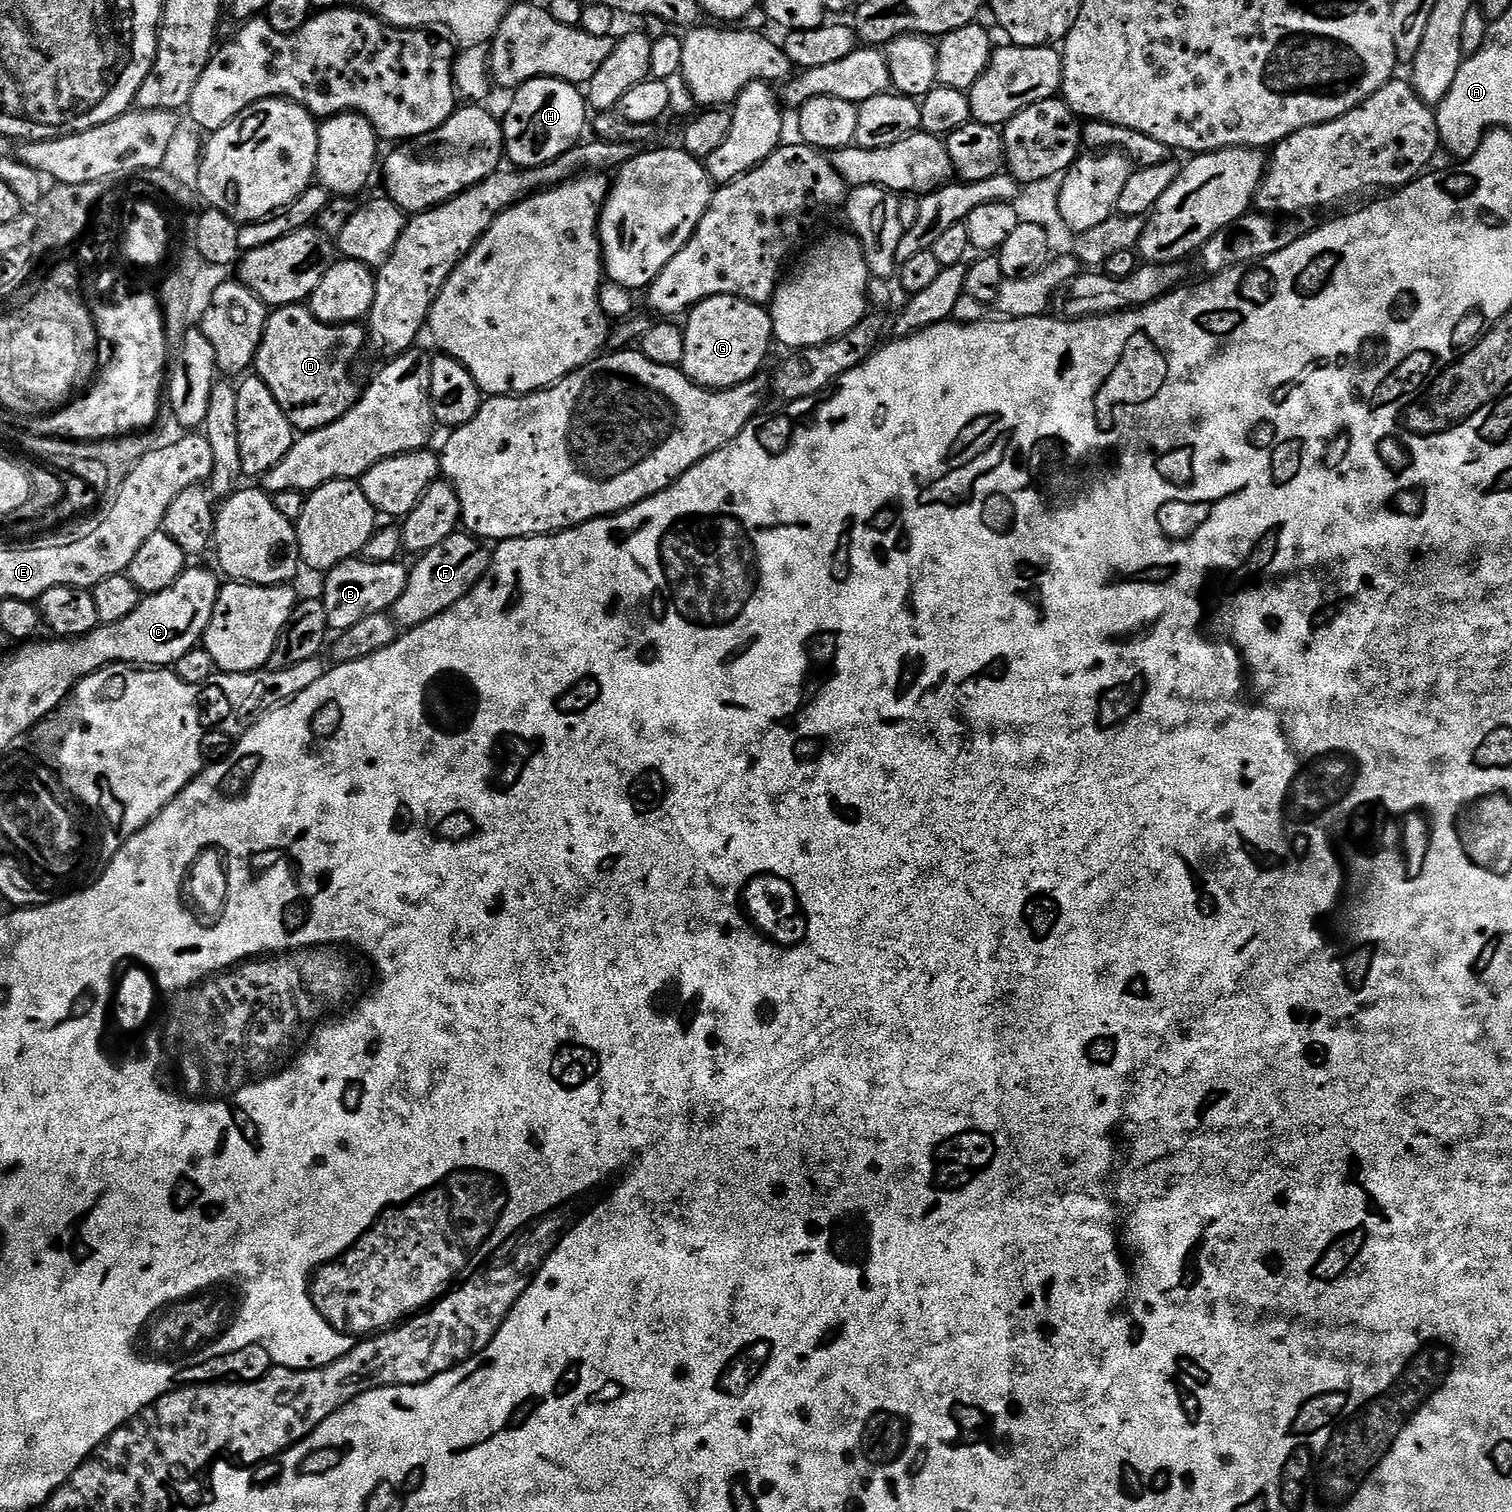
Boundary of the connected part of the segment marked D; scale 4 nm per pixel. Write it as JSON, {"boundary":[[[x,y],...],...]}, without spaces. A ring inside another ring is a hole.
{"boundary":[[[287,304],[285,308],[277,308],[269,315],[268,325],[264,328],[264,337],[254,361],[255,375],[260,377],[266,386],[270,386],[270,394],[282,406],[286,418],[297,433],[313,432],[319,428],[330,426],[338,418],[342,418],[351,410],[358,399],[358,387],[352,377],[352,363],[366,348],[366,328],[363,323],[323,324],[314,318],[311,307],[304,304]]]}

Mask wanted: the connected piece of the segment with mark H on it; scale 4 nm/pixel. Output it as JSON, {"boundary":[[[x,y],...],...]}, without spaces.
{"boundary":[[[538,78],[526,82],[521,88],[511,93],[512,101],[508,104],[508,113],[502,116],[504,129],[504,154],[507,163],[522,168],[541,168],[543,164],[553,164],[559,156],[566,154],[581,143],[580,136],[590,124],[590,109],[586,103],[586,96],[575,84],[568,84],[564,80],[554,78]]]}

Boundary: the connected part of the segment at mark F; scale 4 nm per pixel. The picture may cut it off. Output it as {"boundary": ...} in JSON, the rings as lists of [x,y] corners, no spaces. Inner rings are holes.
{"boundary":[[[457,531],[446,542],[438,542],[434,550],[423,553],[416,565],[411,565],[408,585],[402,590],[402,598],[394,602],[390,615],[401,629],[416,628],[422,622],[430,622],[438,614],[450,610],[466,593],[472,591],[486,574],[490,559],[489,549],[477,537],[467,531]]]}

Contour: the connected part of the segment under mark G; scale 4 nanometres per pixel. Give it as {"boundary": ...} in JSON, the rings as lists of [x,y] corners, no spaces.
{"boundary":[[[711,296],[695,305],[687,313],[688,324],[683,325],[686,354],[682,371],[689,380],[702,388],[719,390],[733,388],[752,379],[761,371],[764,359],[768,356],[768,347],[773,347],[772,314],[765,305],[743,300],[741,296]]]}

